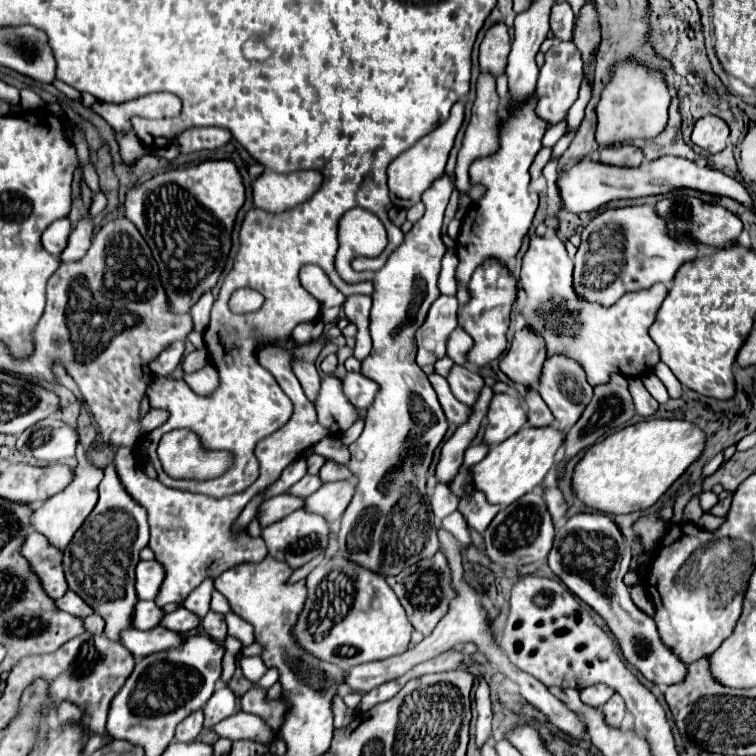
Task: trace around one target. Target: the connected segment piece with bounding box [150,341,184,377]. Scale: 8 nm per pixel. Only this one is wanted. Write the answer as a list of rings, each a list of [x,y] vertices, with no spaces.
[[[174,342],[170,347],[166,347],[166,351],[150,365],[150,369],[156,375],[164,375],[166,377],[180,365],[182,355],[184,355],[184,343]]]

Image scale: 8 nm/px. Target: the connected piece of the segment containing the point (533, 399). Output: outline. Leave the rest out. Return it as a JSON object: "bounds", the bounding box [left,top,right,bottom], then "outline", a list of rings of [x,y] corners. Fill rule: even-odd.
{"bounds":[526,391,554,427],"outline":[[[526,391],[526,405],[528,405],[528,423],[532,427],[550,427],[554,423],[548,405],[542,401],[538,391]]]}

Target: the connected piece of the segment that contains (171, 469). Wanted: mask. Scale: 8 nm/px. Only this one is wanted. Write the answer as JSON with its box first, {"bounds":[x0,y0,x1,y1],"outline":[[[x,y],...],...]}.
{"bounds":[158,429,232,481],"outline":[[[184,429],[170,431],[162,437],[158,457],[162,469],[174,479],[208,481],[216,475],[224,475],[224,471],[232,467],[232,455],[228,455],[228,451],[200,449],[200,439]]]}

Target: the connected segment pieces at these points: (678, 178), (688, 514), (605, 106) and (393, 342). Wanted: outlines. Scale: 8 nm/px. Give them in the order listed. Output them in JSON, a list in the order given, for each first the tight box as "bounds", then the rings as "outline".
[{"bounds":[558,157,754,213],"outline":[[[660,157],[636,169],[612,167],[612,165],[602,165],[598,161],[592,161],[592,159],[584,159],[562,173],[558,187],[560,187],[564,209],[572,213],[594,211],[614,199],[640,199],[640,197],[650,197],[650,195],[666,195],[676,189],[696,189],[708,195],[730,197],[744,207],[754,205],[754,199],[748,193],[748,189],[744,189],[736,179],[710,167],[698,167],[694,161],[688,161],[682,157]]]},{"bounds":[684,497,702,523],"outline":[[[694,497],[692,503],[688,503],[688,507],[684,509],[684,521],[698,523],[700,517],[702,517],[702,509],[700,509],[700,503],[698,503],[698,497]]]},{"bounds":[596,63,670,147],"outline":[[[622,63],[614,67],[612,81],[604,87],[600,103],[596,107],[598,113],[596,141],[600,143],[600,147],[610,147],[626,139],[656,137],[666,127],[668,105],[670,105],[670,95],[660,75],[650,73],[648,69],[634,63]]]},{"bounds":[336,175,454,577],"outline":[[[442,175],[424,195],[422,203],[426,207],[424,217],[410,229],[406,235],[404,243],[388,257],[386,265],[380,271],[354,271],[352,260],[357,256],[373,258],[379,256],[388,244],[386,229],[382,221],[366,211],[366,209],[350,209],[344,213],[340,219],[338,227],[338,241],[340,249],[336,255],[336,271],[340,277],[349,283],[359,283],[362,281],[372,281],[374,283],[374,293],[372,293],[372,311],[370,311],[370,333],[374,347],[370,355],[362,361],[362,373],[370,379],[374,379],[380,385],[380,393],[376,395],[374,403],[366,411],[366,421],[364,421],[364,431],[362,435],[348,447],[352,453],[352,459],[348,463],[350,471],[358,477],[356,485],[356,495],[348,509],[342,515],[340,531],[338,531],[338,553],[344,555],[344,559],[368,567],[368,571],[378,573],[382,577],[388,575],[398,575],[404,567],[410,567],[412,563],[432,557],[438,551],[438,529],[434,525],[434,515],[428,505],[426,497],[426,477],[428,477],[428,467],[432,463],[434,449],[442,441],[448,421],[444,417],[444,411],[438,403],[438,397],[424,375],[424,371],[416,365],[416,343],[414,343],[414,333],[418,327],[424,323],[428,307],[434,303],[434,299],[440,295],[436,281],[440,273],[440,261],[444,257],[446,245],[442,243],[442,219],[444,219],[444,209],[448,205],[450,193],[454,189],[454,181],[448,175]]]}]

